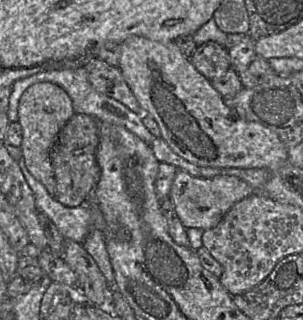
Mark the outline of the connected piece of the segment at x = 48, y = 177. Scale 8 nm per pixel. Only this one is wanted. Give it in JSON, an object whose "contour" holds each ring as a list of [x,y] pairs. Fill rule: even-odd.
{"contour":[[[38,83],[30,86],[21,96],[18,105],[18,123],[22,128],[21,151],[28,171],[55,195],[55,178],[51,154],[58,135],[75,115],[72,100],[67,92],[52,83]]]}

